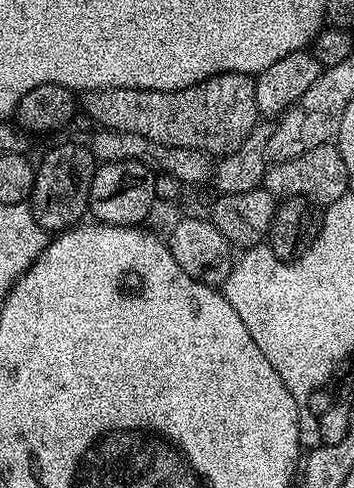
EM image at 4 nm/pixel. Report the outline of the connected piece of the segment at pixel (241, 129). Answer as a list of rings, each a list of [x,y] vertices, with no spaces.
[[[215,74],[181,90],[139,90],[138,88],[98,88],[79,95],[78,106],[105,130],[134,132],[174,148],[194,148],[209,156],[234,152],[250,136],[261,117],[256,103],[256,80],[251,74]]]

